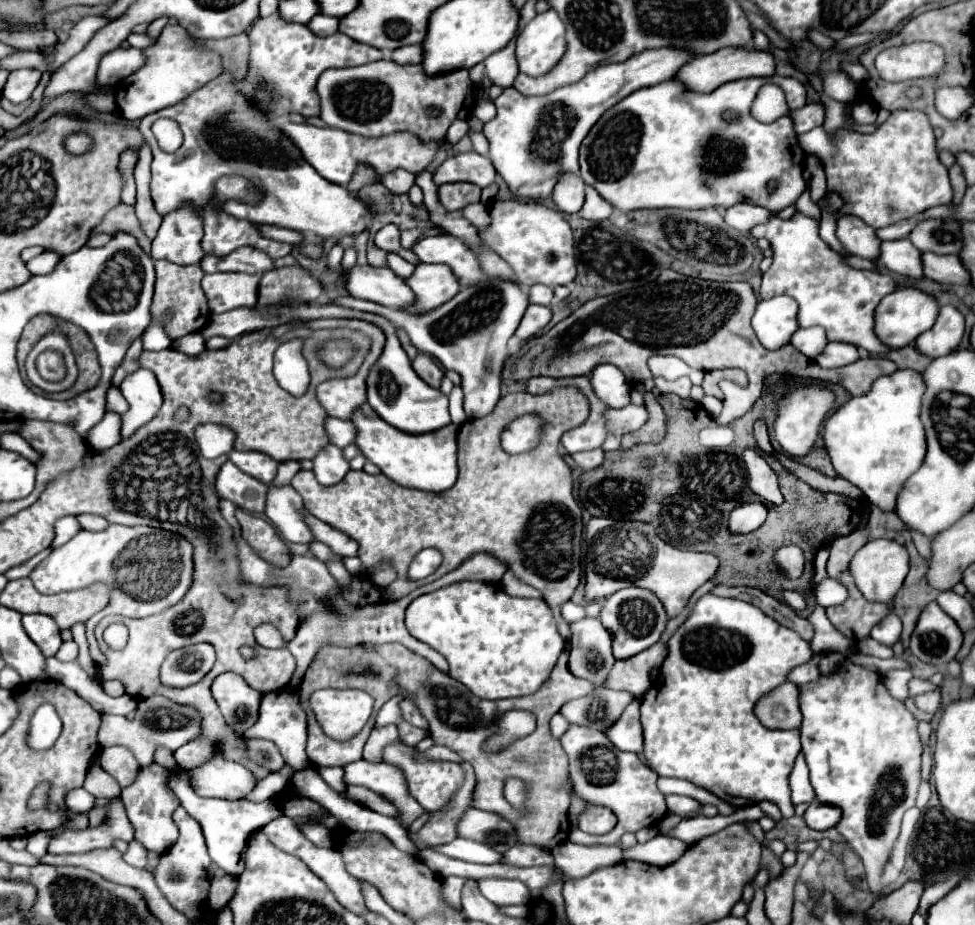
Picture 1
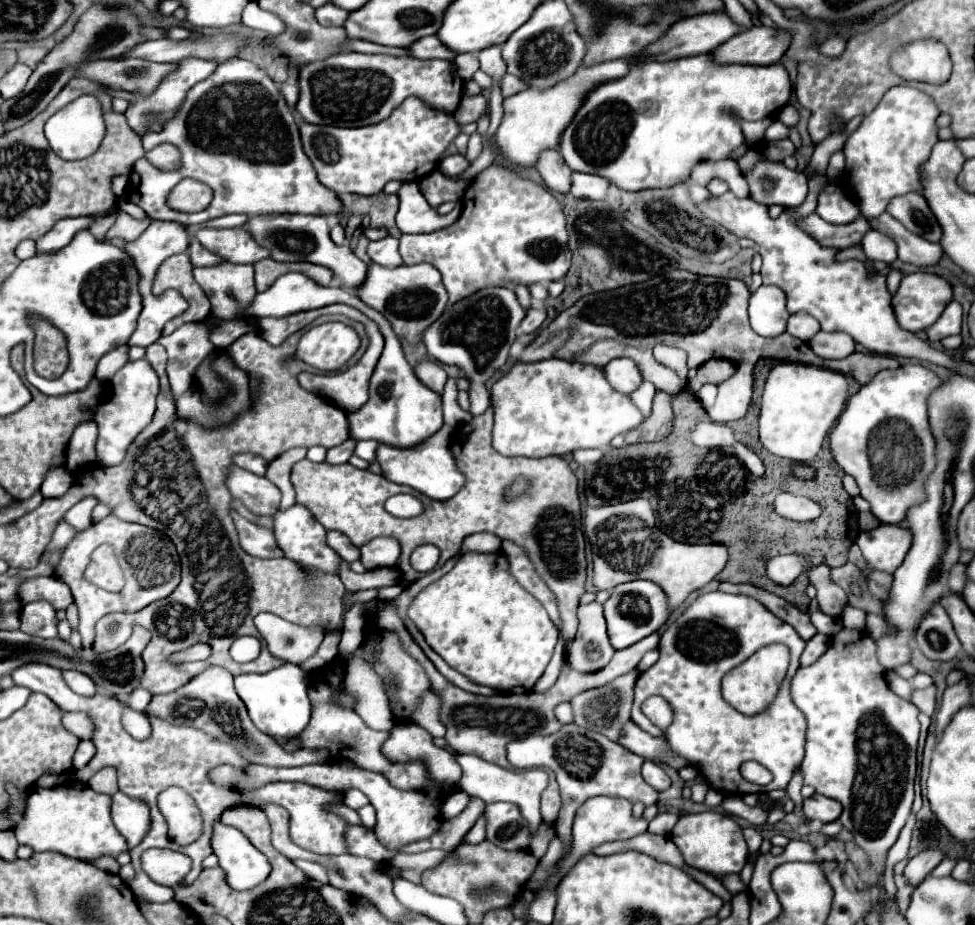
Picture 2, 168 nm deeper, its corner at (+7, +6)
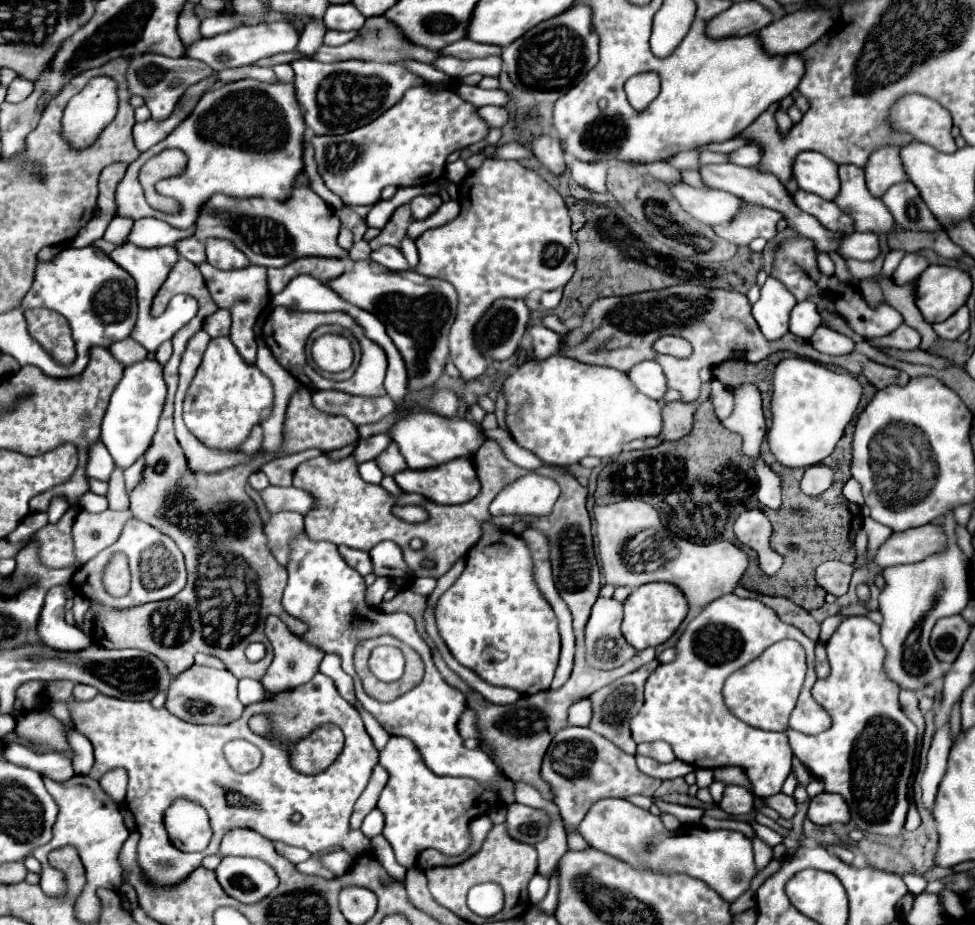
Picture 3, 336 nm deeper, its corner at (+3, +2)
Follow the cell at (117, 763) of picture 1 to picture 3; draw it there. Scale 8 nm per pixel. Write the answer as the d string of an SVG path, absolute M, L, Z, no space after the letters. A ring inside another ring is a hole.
M318 672L308 684L302 684L290 692L280 692L276 694L276 700L268 700L268 704L252 704L244 710L240 720L228 726L188 724L172 716L166 708L152 708L150 702L116 700L104 694L80 702L74 698L72 688L74 684L66 680L44 682L44 694L54 702L68 704L70 718L78 732L84 734L94 746L96 762L88 776L92 780L100 780L100 776L114 766L128 770L130 782L126 804L134 814L140 832L138 866L144 880L154 886L176 886L186 880L196 868L202 866L206 856L220 852L220 840L230 828L250 828L274 842L306 848L312 854L328 848L340 848L352 858L358 858L370 850L370 840L360 834L360 830L350 828L350 816L374 766L378 764L378 750L368 736L358 710L340 696L330 676ZM254 714L264 714L270 718L270 738L258 736L250 730L248 720ZM328 722L336 724L344 732L344 750L320 774L296 772L288 760L288 746ZM236 738L252 742L262 752L260 766L248 774L234 772L224 760L222 748ZM176 796L188 796L208 810L214 836L204 852L184 854L172 848L162 818L164 810ZM294 812L302 814L296 824L290 822ZM162 862L170 866L162 868Z

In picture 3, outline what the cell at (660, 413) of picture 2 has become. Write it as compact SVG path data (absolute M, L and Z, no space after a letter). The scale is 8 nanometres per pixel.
M682 402L666 404L662 410L662 432L658 436L658 442L684 438L692 428L692 414L696 408L698 404L682 404Z

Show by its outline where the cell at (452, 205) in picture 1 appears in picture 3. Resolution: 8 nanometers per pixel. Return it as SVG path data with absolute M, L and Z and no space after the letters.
M420 194L410 202L412 216L416 220L422 220L422 218L430 216L432 212L436 212L440 208L440 204L442 204L442 198L438 194Z

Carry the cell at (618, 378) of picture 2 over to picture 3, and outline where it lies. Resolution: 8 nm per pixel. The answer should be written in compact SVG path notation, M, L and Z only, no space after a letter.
M646 360L646 362L636 364L636 366L628 372L628 376L630 376L632 384L634 384L642 394L646 394L646 396L650 396L650 398L654 398L654 392L658 392L658 388L656 388L658 382L662 382L662 378L658 378L658 376L662 376L662 372L660 372L658 364L652 362L652 360Z

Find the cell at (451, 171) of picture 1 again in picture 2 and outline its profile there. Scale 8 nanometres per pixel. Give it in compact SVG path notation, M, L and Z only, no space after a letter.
M454 154L454 156L446 156L442 158L440 162L440 170L446 174L446 176L458 176L460 172L464 172L468 168L468 160L462 156L462 154Z

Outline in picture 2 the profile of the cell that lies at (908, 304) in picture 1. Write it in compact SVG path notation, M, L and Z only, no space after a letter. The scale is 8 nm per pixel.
M914 272L902 278L902 284L896 296L892 298L892 308L894 308L900 328L910 330L910 332L920 332L932 326L940 318L940 314L944 312L950 300L952 300L952 286L944 276L938 276L932 272Z

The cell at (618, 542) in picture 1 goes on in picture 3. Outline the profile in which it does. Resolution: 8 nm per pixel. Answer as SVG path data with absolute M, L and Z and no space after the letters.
M622 500L610 506L594 508L596 520L596 536L598 536L598 552L602 560L602 574L606 584L612 586L642 586L646 582L668 582L676 584L688 600L688 606L706 606L722 594L732 592L738 586L740 576L748 568L748 556L734 546L732 542L712 542L712 544L692 544L676 536L662 536L662 526L656 518L656 510L642 500Z

